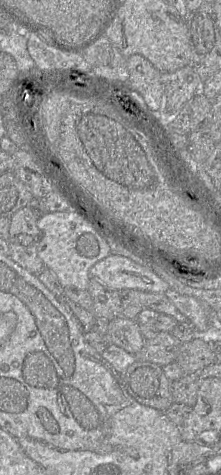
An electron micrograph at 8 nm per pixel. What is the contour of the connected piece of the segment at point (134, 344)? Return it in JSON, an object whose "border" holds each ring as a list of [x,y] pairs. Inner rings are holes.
{"border":[[[123,316],[108,323],[107,335],[109,345],[114,344],[131,354],[136,354],[144,346],[145,339],[139,330],[138,322]]]}

